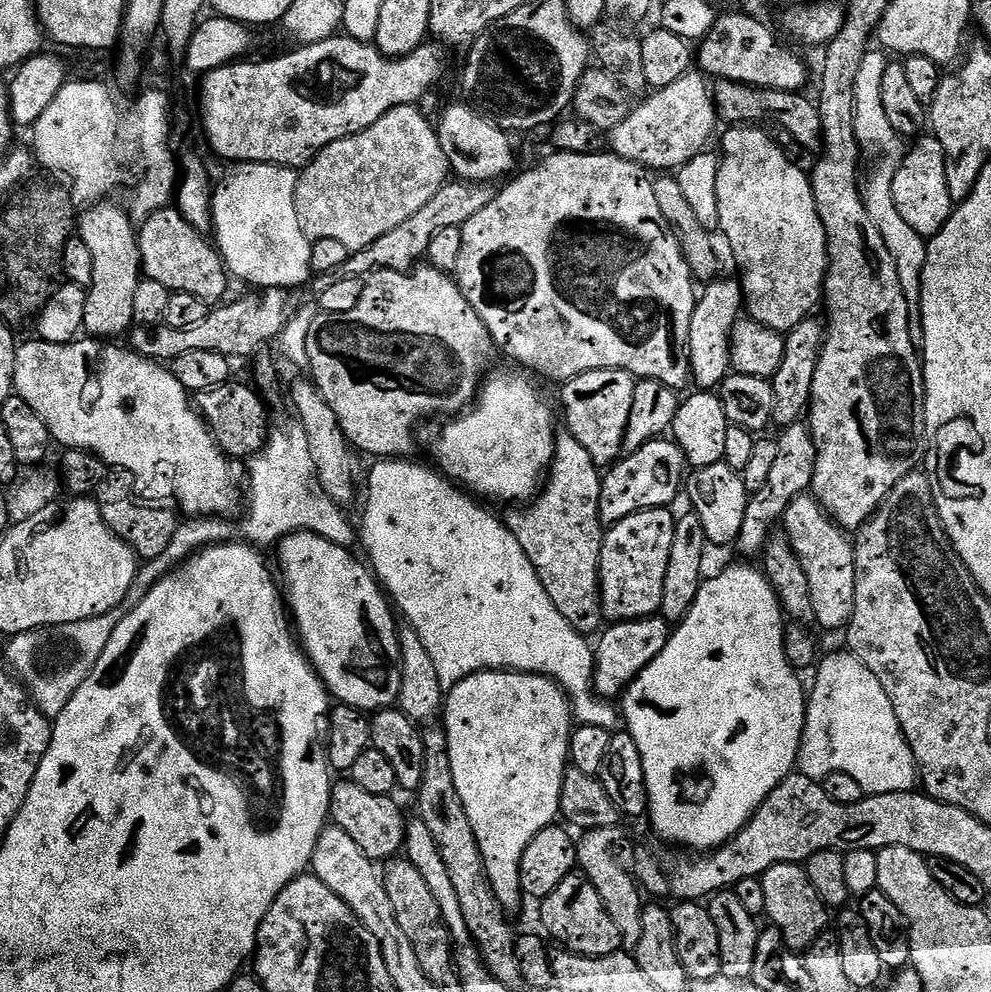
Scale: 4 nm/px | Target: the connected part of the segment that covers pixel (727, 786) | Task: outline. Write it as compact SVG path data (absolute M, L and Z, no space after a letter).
M724 568L720 572L720 576L709 575L707 579L700 584L694 599L687 605L686 611L688 611L688 617L680 624L680 632L673 631L670 638L666 642L666 646L662 649L662 654L657 655L655 661L648 665L647 669L640 673L639 677L631 681L630 686L623 689L624 692L624 708L622 704L622 720L624 720L627 727L630 729L634 742L638 746L638 754L642 754L642 770L646 770L646 790L648 791L648 811L647 815L652 816L652 828L658 835L668 835L667 843L672 846L679 846L684 850L711 850L719 848L721 843L725 840L732 839L737 832L741 832L744 829L744 825L748 823L752 818L752 813L755 809L759 808L760 801L765 800L768 793L775 790L777 784L781 784L786 775L784 768L793 767L794 761L797 759L800 750L800 737L802 732L802 700L796 695L800 692L800 684L796 680L792 680L792 672L794 672L793 665L788 663L788 659L784 657L784 630L786 624L786 617L783 612L780 611L776 603L776 595L774 590L768 584L768 579L763 576L761 569L756 568Z

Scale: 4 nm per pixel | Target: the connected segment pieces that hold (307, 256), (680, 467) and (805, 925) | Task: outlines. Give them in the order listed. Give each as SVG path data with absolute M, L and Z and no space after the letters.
M244 162L224 185L217 187L212 199L212 216L214 222L215 245L223 257L227 271L237 280L256 290L266 288L299 289L312 272L313 241L302 230L298 210L296 209L297 173L290 168L277 164L253 164Z
M657 438L646 442L646 446L627 453L611 465L605 471L608 473L605 474L604 480L599 481L598 510L601 524L617 524L622 518L640 511L641 508L668 508L679 492L681 495L684 468L686 469L684 452L672 438Z
M800 864L770 866L762 877L762 891L766 893L764 916L772 919L769 920L771 927L784 936L786 946L793 950L807 950L821 939L820 931L830 924L830 909L818 898L818 890L810 886L807 867Z

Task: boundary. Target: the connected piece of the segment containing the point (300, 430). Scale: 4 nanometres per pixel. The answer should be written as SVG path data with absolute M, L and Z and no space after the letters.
M294 422L292 426L276 425L269 431L268 441L265 447L260 449L257 454L249 457L247 461L248 474L250 476L250 510L252 512L252 520L244 522L236 522L234 518L227 517L203 517L190 518L179 523L171 539L169 546L158 556L150 561L145 561L136 573L135 582L129 592L129 599L137 601L145 595L161 579L167 576L175 567L185 563L189 556L193 555L205 547L211 547L214 544L242 542L246 541L253 547L265 550L268 546L275 547L280 540L287 537L290 533L296 531L309 531L318 534L320 537L326 538L328 541L334 542L349 550L355 549L358 536L346 518L345 512L341 505L336 504L328 496L323 496L321 500L316 499L314 489L314 477L316 476L316 468L314 460L309 450L308 436L306 430L299 422Z

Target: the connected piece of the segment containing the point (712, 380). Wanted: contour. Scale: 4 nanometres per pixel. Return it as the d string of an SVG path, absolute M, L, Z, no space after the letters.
M717 278L699 293L694 306L694 318L690 318L690 342L688 343L692 379L697 389L719 389L721 382L730 375L732 328L736 321L741 319L745 308L744 289L741 281L736 278L733 280Z

